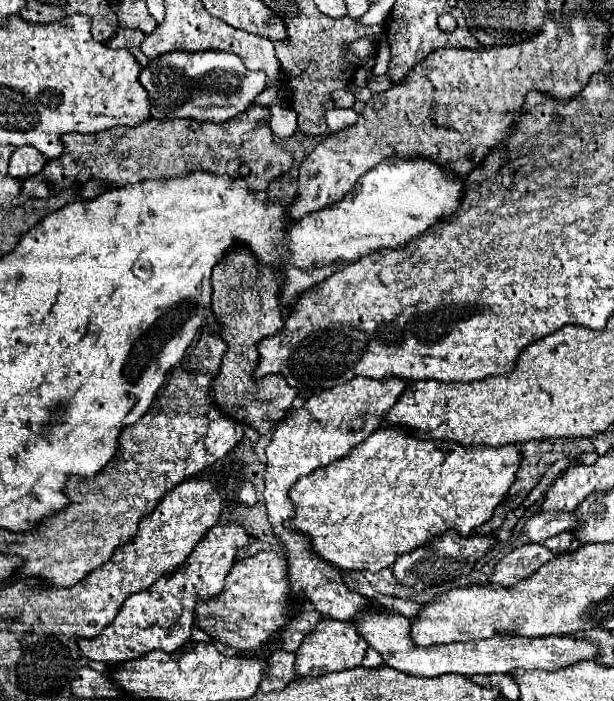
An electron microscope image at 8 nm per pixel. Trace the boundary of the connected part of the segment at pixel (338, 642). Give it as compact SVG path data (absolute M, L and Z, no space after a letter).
M325 616L323 622L319 622L315 626L315 630L303 638L299 650L295 652L297 654L295 674L297 676L323 676L329 672L357 668L357 666L361 666L367 648L369 648L369 644L357 634L355 626L351 622L339 622L339 620Z

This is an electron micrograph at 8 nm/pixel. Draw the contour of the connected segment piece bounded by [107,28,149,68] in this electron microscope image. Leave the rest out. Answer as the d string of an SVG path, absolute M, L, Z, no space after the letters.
M119 28L117 34L115 34L115 38L107 40L107 46L109 46L109 48L127 48L127 50L137 58L137 62L145 68L145 66L149 64L149 58L147 58L147 56L141 52L141 48L139 48L139 44L143 42L143 38L145 38L145 34L143 34L141 30Z

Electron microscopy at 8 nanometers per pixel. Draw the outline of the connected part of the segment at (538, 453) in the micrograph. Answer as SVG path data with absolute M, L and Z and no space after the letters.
M549 438L549 440L541 440L541 442L535 442L535 440L525 442L525 444L521 446L523 458L521 458L521 466L519 466L519 470L517 470L517 480L515 480L513 486L509 488L509 492L507 492L507 496L503 498L503 502L495 508L491 520L487 520L487 522L485 522L483 526L479 526L475 532L477 532L477 534L489 534L491 530L497 530L497 528L503 524L507 512L511 512L513 508L517 508L517 506L527 498L527 494L529 494L529 492L533 490L533 486L536 486L537 482L545 476L545 472L555 463L555 460L561 460L561 458L569 458L569 456L571 456L569 450L571 450L573 454L581 454L581 452L594 451L594 446L591 438L555 438L555 440Z

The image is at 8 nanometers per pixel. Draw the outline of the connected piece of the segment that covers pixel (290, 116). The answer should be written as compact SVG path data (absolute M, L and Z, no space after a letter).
M287 104L269 106L269 110L271 110L269 122L271 122L273 134L277 138L289 138L295 132L295 128L297 128L297 112L291 106L287 106Z

